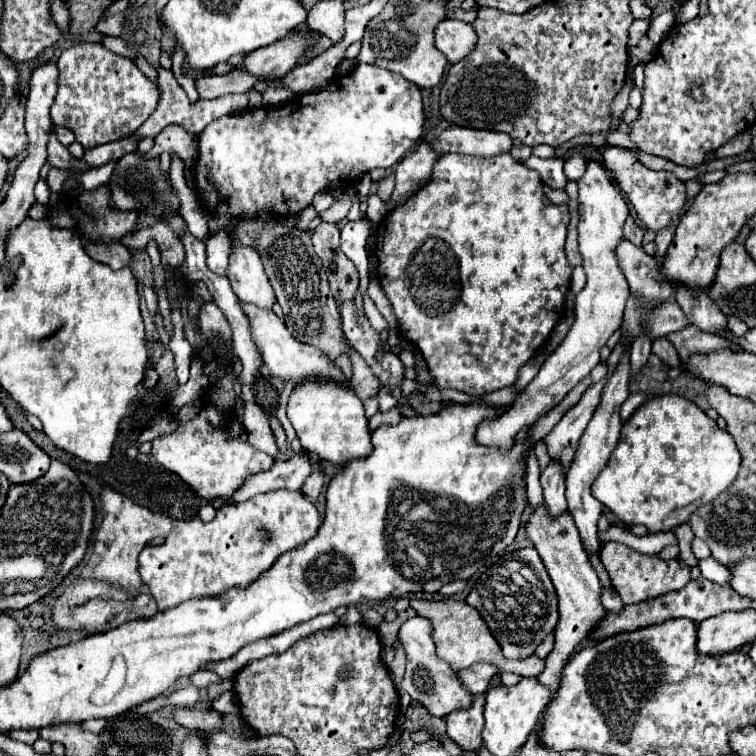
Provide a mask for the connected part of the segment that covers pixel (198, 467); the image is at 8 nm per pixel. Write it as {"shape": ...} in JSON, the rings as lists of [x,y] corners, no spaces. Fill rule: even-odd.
{"shape":[[[208,403],[192,421],[178,423],[174,433],[160,435],[152,441],[152,455],[156,461],[168,471],[180,475],[202,499],[222,497],[230,501],[232,493],[246,481],[248,475],[268,471],[274,465],[270,455],[256,451],[244,437],[228,439],[226,421],[226,415]]]}

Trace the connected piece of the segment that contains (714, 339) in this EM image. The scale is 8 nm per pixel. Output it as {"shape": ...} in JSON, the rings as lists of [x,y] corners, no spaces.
{"shape":[[[690,325],[678,333],[668,333],[666,339],[674,345],[674,349],[682,361],[686,361],[692,353],[710,353],[710,351],[718,351],[718,349],[738,349],[738,347],[734,347],[734,343],[726,341],[724,337],[704,333],[694,325]]]}

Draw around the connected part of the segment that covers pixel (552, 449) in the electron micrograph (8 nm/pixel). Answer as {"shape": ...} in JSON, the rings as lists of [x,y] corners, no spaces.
{"shape":[[[606,377],[600,383],[592,385],[582,395],[580,403],[576,407],[568,409],[564,413],[564,417],[560,419],[560,423],[544,437],[544,443],[548,447],[548,455],[550,455],[550,459],[554,459],[562,465],[562,473],[568,473],[568,469],[574,461],[578,441],[580,441],[588,421],[592,419],[596,405],[600,403],[600,393],[602,393],[604,383],[606,383]]]}

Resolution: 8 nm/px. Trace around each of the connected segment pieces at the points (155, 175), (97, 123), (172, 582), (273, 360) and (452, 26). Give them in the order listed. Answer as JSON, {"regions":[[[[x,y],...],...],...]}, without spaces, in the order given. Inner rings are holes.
{"regions":[[[[128,153],[124,155],[110,177],[110,207],[116,211],[136,211],[138,215],[154,215],[158,221],[166,221],[172,215],[180,213],[180,199],[172,187],[172,181],[162,173],[158,157],[146,159],[144,155]],[[144,205],[144,207],[142,207]]],[[[80,43],[66,49],[56,65],[60,71],[58,93],[50,117],[54,125],[70,129],[84,149],[132,135],[158,105],[156,83],[146,79],[130,59],[114,55],[98,43]]],[[[286,489],[268,491],[262,495],[254,495],[252,499],[244,503],[226,503],[222,509],[216,511],[216,517],[210,523],[204,523],[200,517],[194,517],[188,521],[178,519],[174,523],[172,533],[166,537],[162,545],[148,545],[142,549],[140,559],[138,559],[140,575],[142,575],[142,581],[150,587],[150,593],[156,599],[158,611],[176,607],[190,599],[220,597],[230,587],[246,589],[264,571],[268,571],[282,553],[312,539],[318,527],[320,527],[320,515],[316,507],[310,501],[306,501],[302,493],[286,491]]],[[[240,303],[244,315],[248,317],[248,323],[250,323],[250,333],[252,333],[252,339],[256,343],[256,347],[260,349],[262,353],[262,359],[268,367],[268,371],[276,377],[292,377],[294,379],[294,385],[300,383],[300,379],[308,377],[308,375],[320,375],[320,377],[326,377],[326,379],[334,379],[334,381],[342,381],[342,373],[338,371],[338,367],[334,367],[326,355],[318,353],[316,347],[310,347],[306,343],[300,343],[292,337],[292,333],[286,329],[284,321],[272,311],[272,309],[262,309],[262,307],[256,307],[252,303]]],[[[444,19],[436,27],[436,47],[446,55],[448,63],[458,63],[476,47],[476,33],[464,21]]]]}

